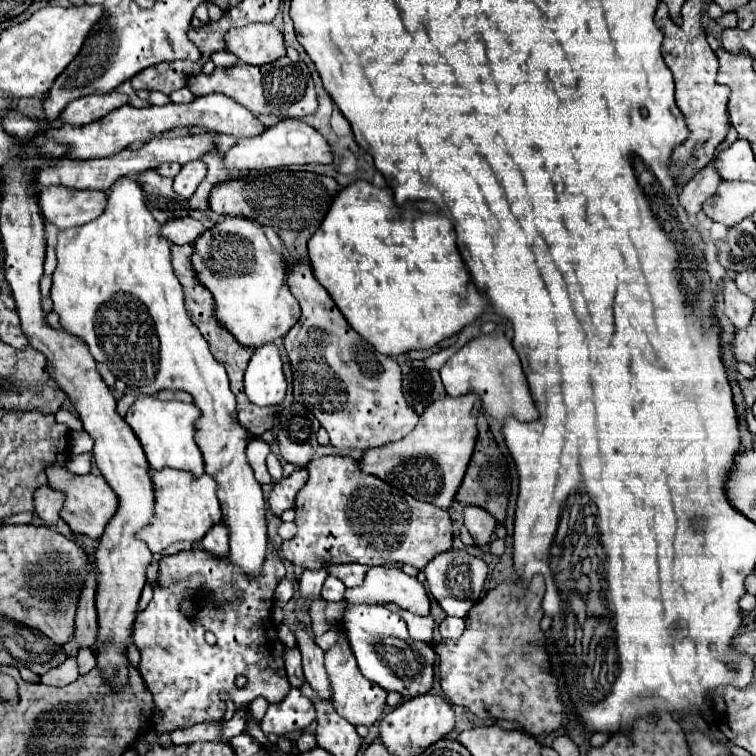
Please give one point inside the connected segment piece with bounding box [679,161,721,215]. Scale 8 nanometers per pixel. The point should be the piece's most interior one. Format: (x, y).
(704, 184)

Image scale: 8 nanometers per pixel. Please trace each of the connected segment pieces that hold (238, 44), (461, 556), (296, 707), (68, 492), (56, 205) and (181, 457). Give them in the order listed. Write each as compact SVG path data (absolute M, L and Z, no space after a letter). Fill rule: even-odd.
M253 23L225 33L227 51L247 65L265 65L285 55L281 31L273 23Z
M451 549L451 551L439 553L435 559L431 559L425 565L425 575L427 575L429 591L435 595L435 599L443 607L443 611L453 617L465 617L481 595L481 589L483 589L483 583L487 577L487 565L483 559L473 557L467 551Z
M291 689L285 701L269 705L261 729L265 735L287 735L291 731L303 731L315 719L315 707L299 689Z
M49 465L45 469L45 473L47 473L49 487L65 493L65 503L61 507L61 519L71 527L73 533L81 533L91 539L99 539L103 535L107 521L117 511L117 495L105 483L105 479L101 475L91 475L91 473L75 475L75 473L69 473L67 467L59 467L59 465Z
M47 187L39 195L43 215L59 229L85 225L97 219L107 201L105 191L75 191L67 187Z
M141 395L133 407L127 411L125 421L137 435L145 457L149 461L151 469L183 469L189 471L193 477L201 477L203 471L203 455L193 439L195 435L195 419L199 417L199 409L193 403L181 403L181 401L159 401L157 397Z

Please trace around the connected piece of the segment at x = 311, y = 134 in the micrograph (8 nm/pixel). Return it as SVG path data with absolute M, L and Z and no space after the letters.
M283 119L255 137L239 139L237 145L229 153L225 153L225 165L229 169L239 169L239 171L261 171L261 169L277 169L277 167L309 165L309 163L327 165L331 161L333 161L333 151L329 143L317 129L313 129L301 119Z

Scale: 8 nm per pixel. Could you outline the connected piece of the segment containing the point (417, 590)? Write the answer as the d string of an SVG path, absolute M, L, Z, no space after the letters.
M371 567L363 585L347 589L347 603L385 605L395 603L399 609L415 615L429 615L429 595L417 577L405 575L401 569Z

